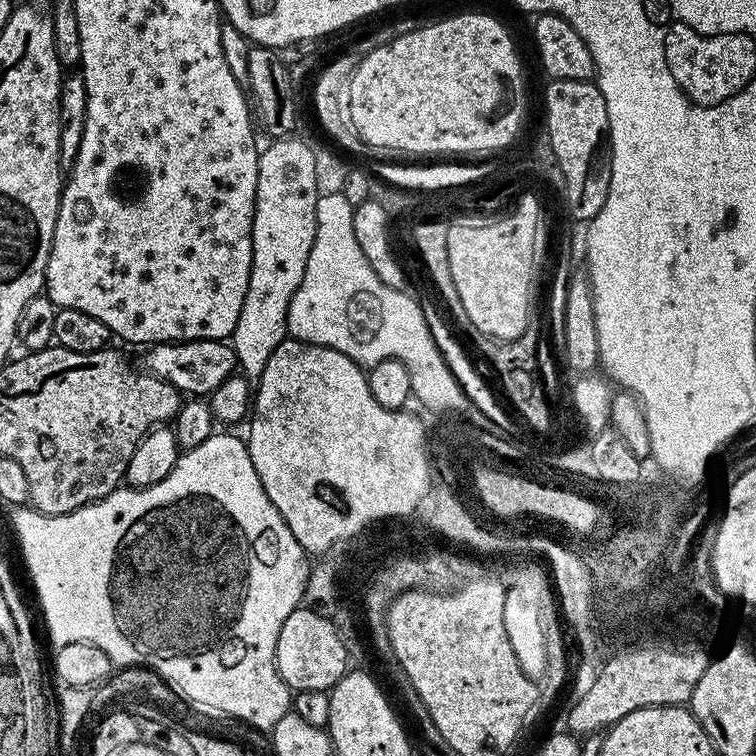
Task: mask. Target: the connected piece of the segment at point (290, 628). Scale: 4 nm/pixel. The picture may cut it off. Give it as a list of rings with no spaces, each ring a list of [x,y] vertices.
[[[303,606],[296,608],[282,622],[282,630],[278,630],[278,646],[276,647],[276,669],[293,693],[302,690],[322,690],[328,692],[349,671],[350,653],[344,649],[342,638],[337,634],[331,619],[323,613]]]

